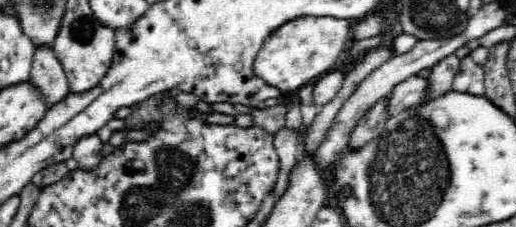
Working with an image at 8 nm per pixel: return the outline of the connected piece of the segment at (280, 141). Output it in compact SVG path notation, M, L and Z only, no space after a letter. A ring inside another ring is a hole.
M285 126L277 134L273 134L273 145L279 156L280 174L275 186L275 192L278 200L286 191L290 183L290 174L298 162L296 159L296 150L299 143L299 134L297 130Z

